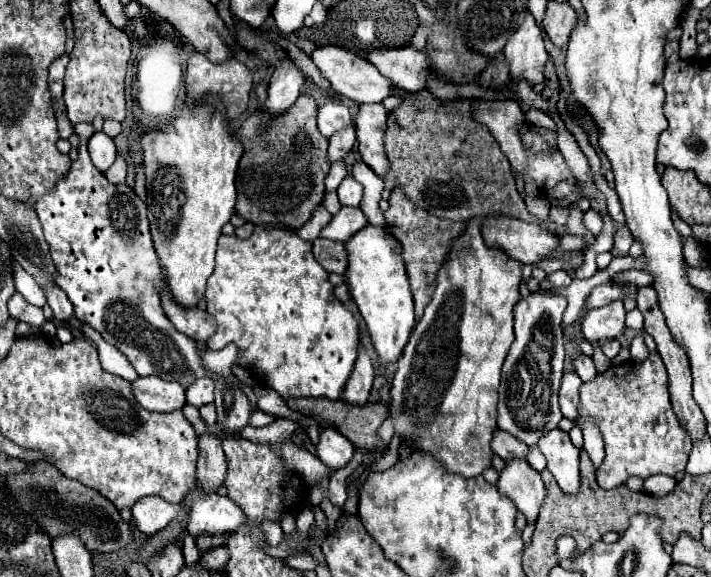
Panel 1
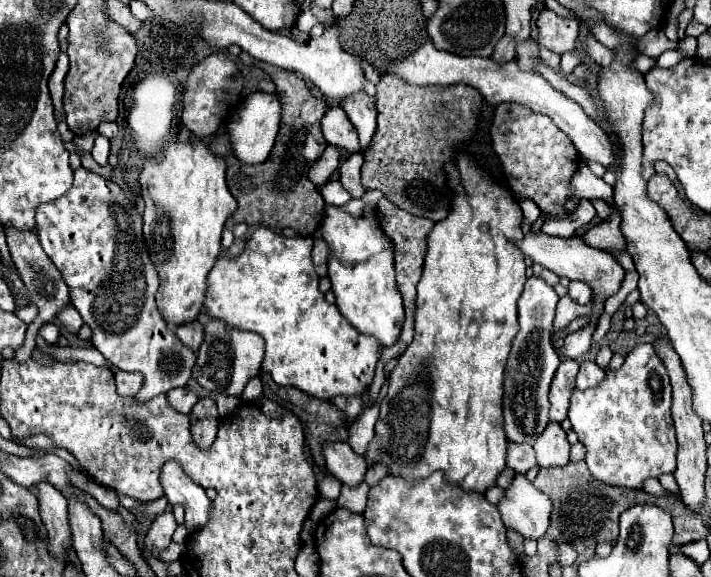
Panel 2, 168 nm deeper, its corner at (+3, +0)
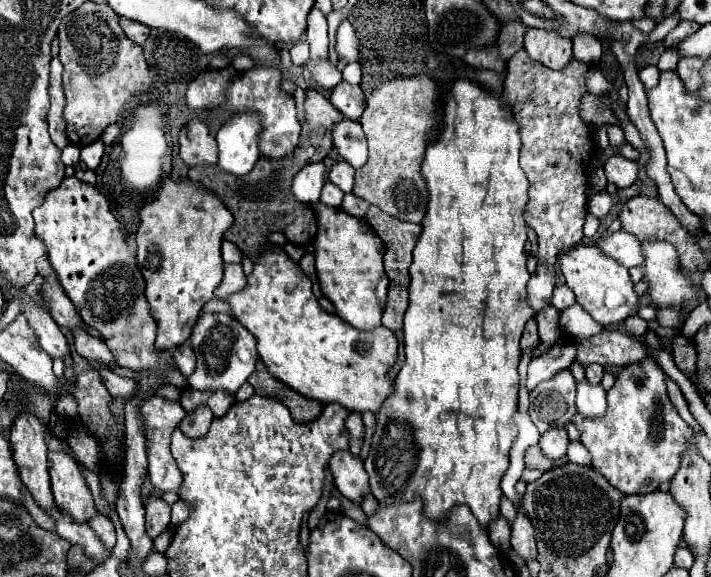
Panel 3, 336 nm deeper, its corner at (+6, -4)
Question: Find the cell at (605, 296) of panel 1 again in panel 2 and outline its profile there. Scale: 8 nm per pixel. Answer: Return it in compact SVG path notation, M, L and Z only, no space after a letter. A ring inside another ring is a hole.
M571 280L569 284L569 296L579 302L579 304L589 304L593 300L591 288L587 288L587 284L583 284L581 280Z

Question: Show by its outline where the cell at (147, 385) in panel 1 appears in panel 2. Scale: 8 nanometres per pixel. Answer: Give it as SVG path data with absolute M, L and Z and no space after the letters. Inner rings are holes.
M119 370L115 374L115 380L117 380L119 396L135 396L143 386L143 376L141 374L129 374L129 372Z

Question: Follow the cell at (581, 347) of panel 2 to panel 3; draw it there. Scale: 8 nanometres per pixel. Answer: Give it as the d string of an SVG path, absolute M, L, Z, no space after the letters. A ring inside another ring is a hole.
M556 342L544 356L538 356L528 366L528 378L526 378L526 390L532 392L540 382L552 378L556 372L570 368L576 358L576 348L572 344Z

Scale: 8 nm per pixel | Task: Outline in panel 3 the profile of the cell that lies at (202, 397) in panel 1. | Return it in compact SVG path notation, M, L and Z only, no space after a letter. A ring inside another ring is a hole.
M150 396L140 404L140 418L144 422L144 436L146 436L146 448L148 448L148 476L152 486L160 492L168 492L168 490L178 492L182 484L180 470L170 452L170 436L184 416L186 412L178 402L172 402L160 396Z

